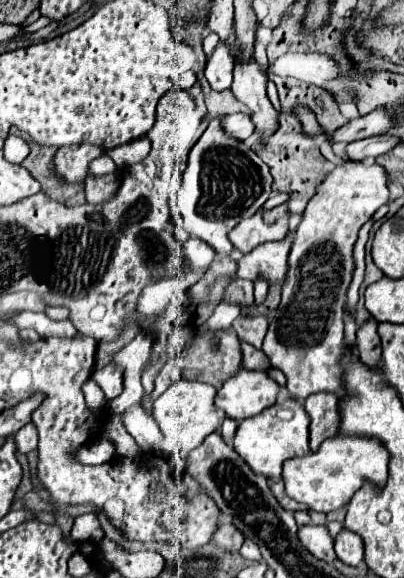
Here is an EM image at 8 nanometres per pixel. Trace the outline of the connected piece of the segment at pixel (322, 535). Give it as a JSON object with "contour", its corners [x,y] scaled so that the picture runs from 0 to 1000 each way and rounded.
{"contour":[[[782,907],[743,910],[738,934],[767,958],[777,958],[782,965],[792,965],[802,972],[822,972],[832,965],[827,934],[817,931],[807,910],[782,910]]]}

